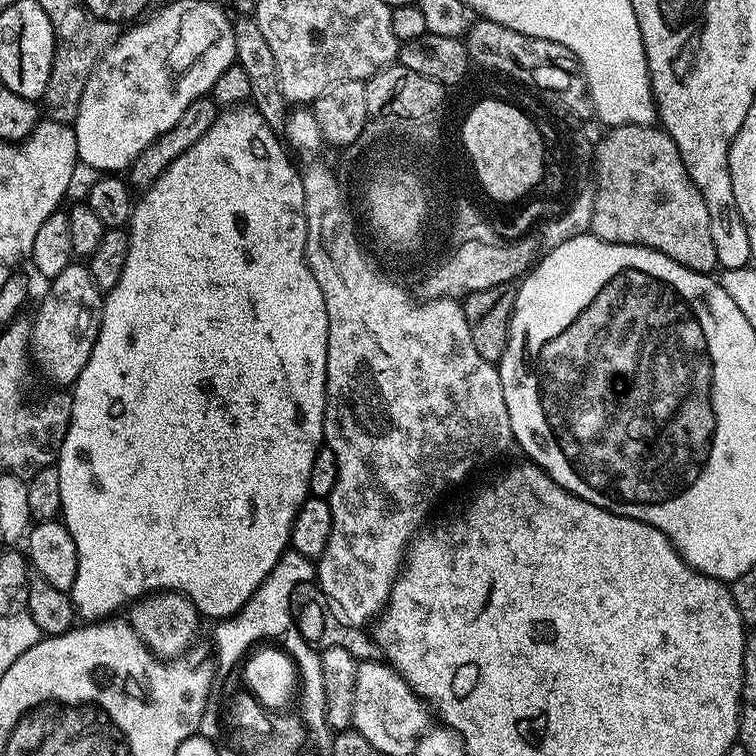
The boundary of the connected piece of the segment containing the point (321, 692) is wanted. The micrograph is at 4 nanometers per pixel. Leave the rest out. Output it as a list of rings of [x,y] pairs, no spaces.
[[[291,548],[287,549],[275,564],[274,570],[267,575],[243,607],[234,616],[225,617],[217,623],[219,625],[214,632],[214,640],[216,660],[222,664],[232,664],[232,660],[240,655],[240,648],[244,648],[248,640],[254,640],[256,636],[264,636],[264,632],[288,632],[288,647],[292,648],[292,652],[296,652],[296,658],[300,660],[301,668],[304,668],[304,688],[308,688],[308,700],[304,700],[308,708],[304,710],[308,716],[309,727],[312,728],[312,732],[320,732],[320,736],[323,736],[328,731],[325,723],[326,666],[317,649],[298,633],[290,610],[290,596],[293,594],[294,586],[311,583],[315,579],[315,574],[316,567],[313,561]]]

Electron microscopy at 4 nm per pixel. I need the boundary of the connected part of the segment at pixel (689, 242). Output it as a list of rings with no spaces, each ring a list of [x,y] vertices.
[[[617,124],[605,132],[608,133],[599,137],[602,191],[599,204],[592,206],[591,235],[611,244],[643,244],[645,248],[666,254],[666,258],[690,270],[715,273],[718,265],[714,242],[710,238],[710,214],[706,214],[706,202],[702,202],[698,186],[694,186],[690,174],[686,174],[682,154],[678,154],[678,146],[670,138],[670,134],[663,127],[652,124]]]

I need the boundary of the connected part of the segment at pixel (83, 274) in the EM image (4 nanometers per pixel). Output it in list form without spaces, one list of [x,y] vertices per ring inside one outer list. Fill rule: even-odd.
[[[80,262],[68,264],[62,274],[51,277],[49,284],[52,285],[32,320],[30,360],[35,367],[36,364],[40,367],[41,374],[50,383],[56,384],[52,386],[72,386],[94,350],[102,322],[104,296],[87,267]]]

